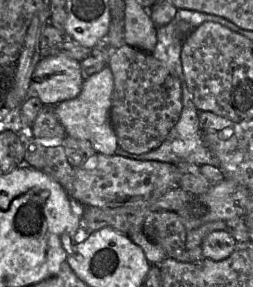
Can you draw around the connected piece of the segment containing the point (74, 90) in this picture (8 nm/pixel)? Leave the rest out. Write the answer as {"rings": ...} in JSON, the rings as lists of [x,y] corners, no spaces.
{"rings":[[[65,55],[43,58],[30,81],[29,95],[37,96],[44,106],[55,106],[77,97],[84,78],[80,62]]]}

